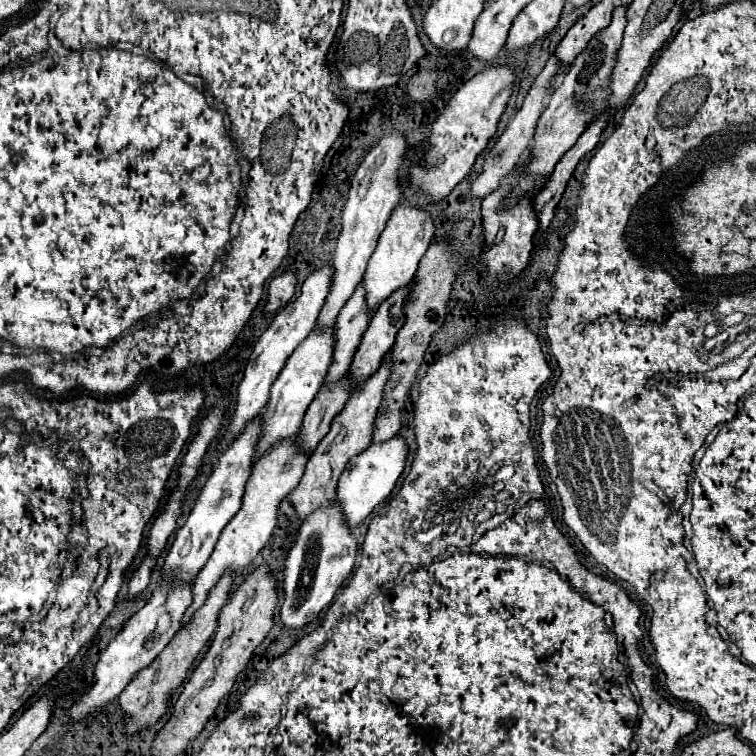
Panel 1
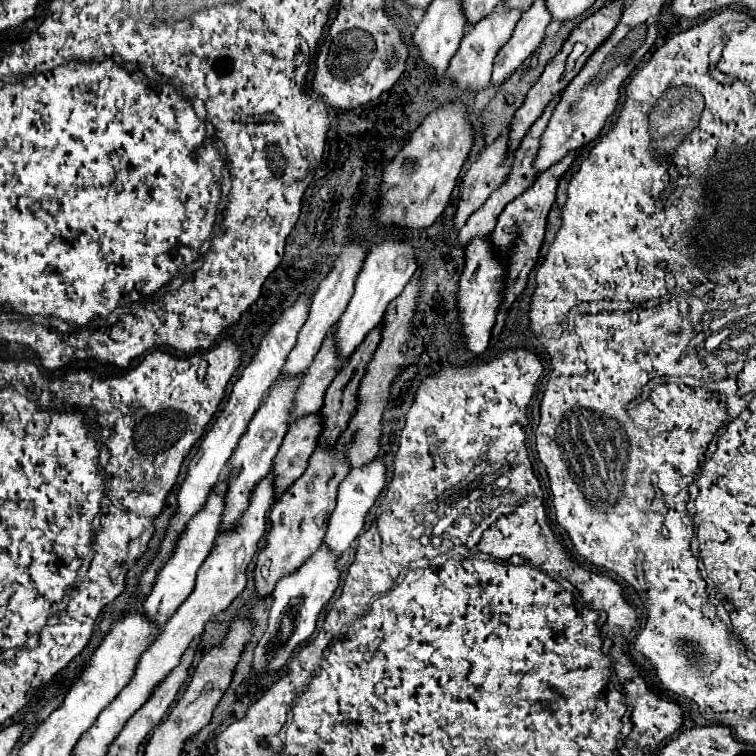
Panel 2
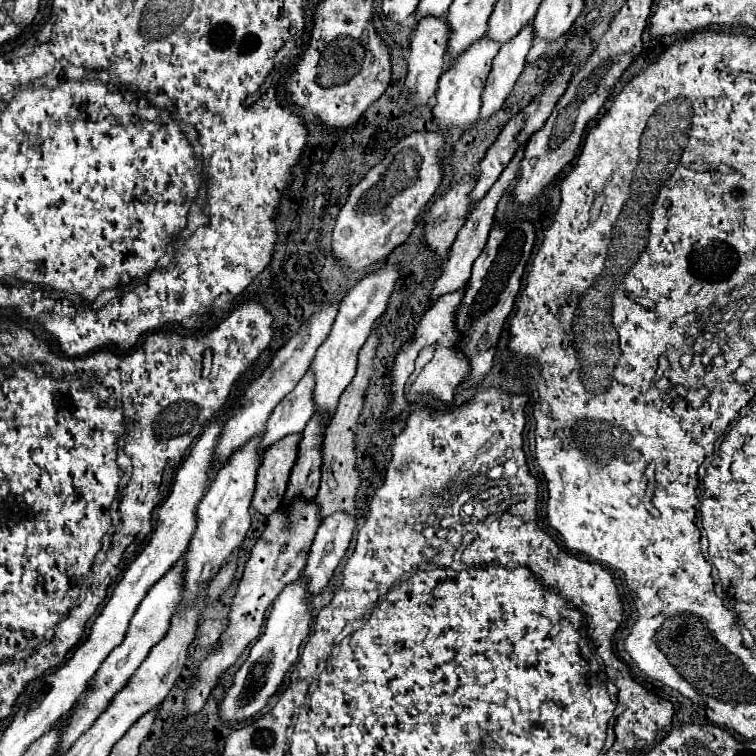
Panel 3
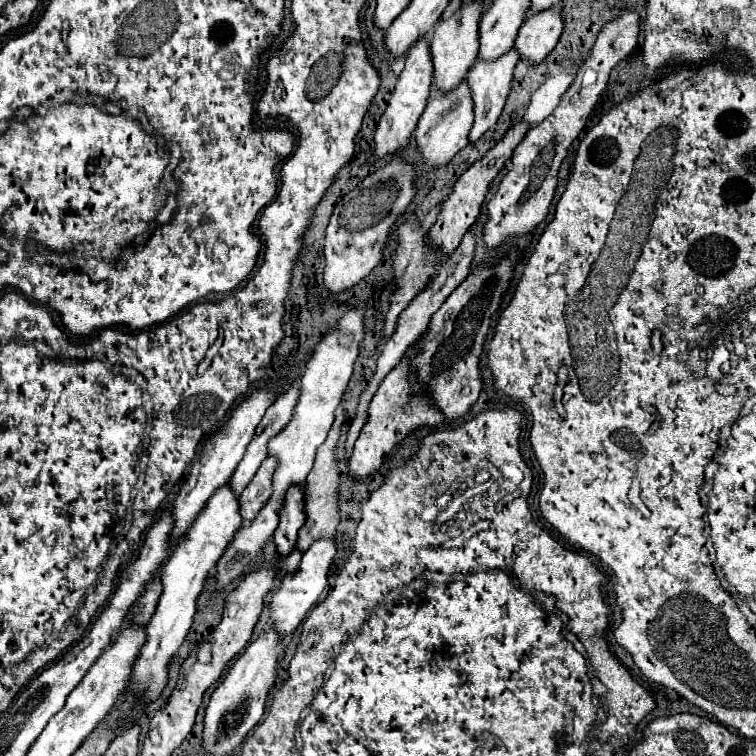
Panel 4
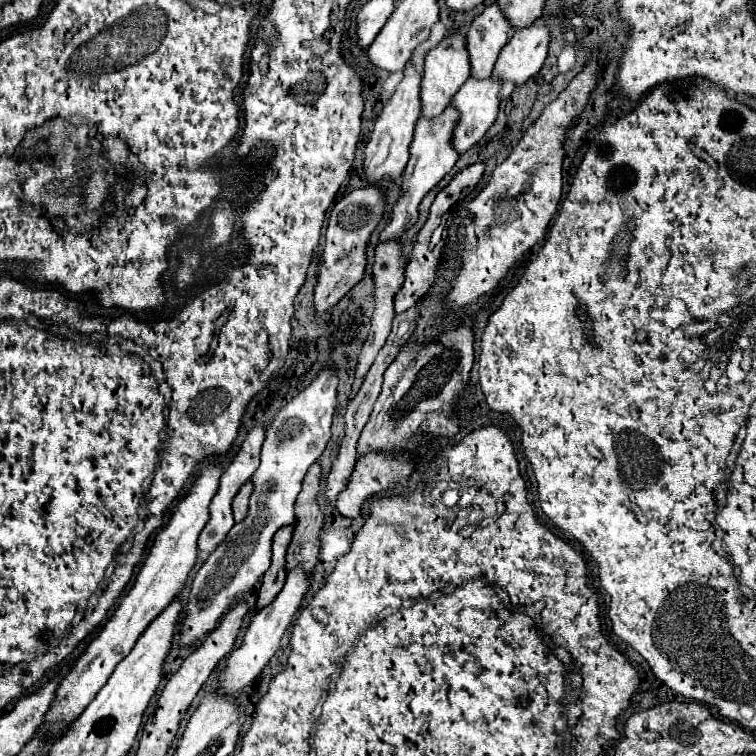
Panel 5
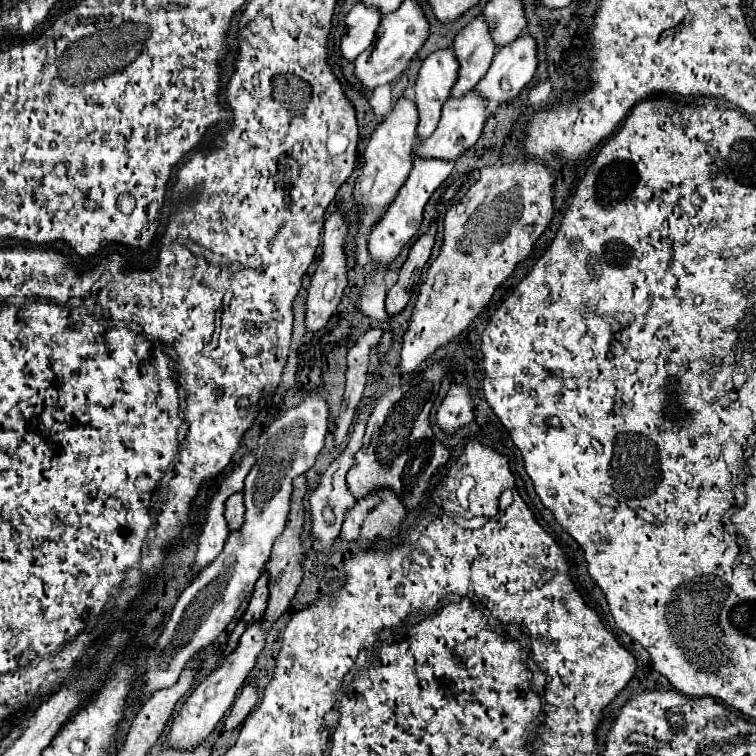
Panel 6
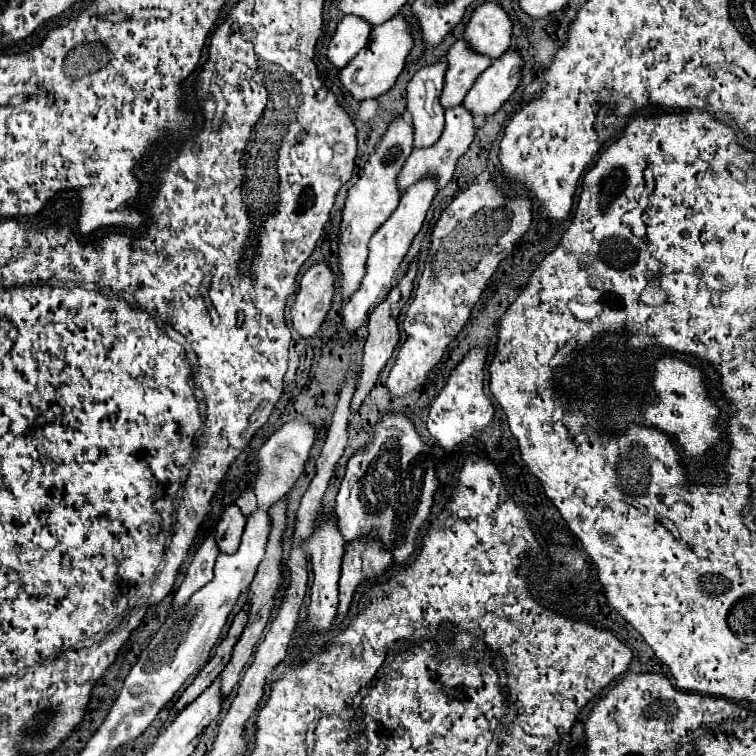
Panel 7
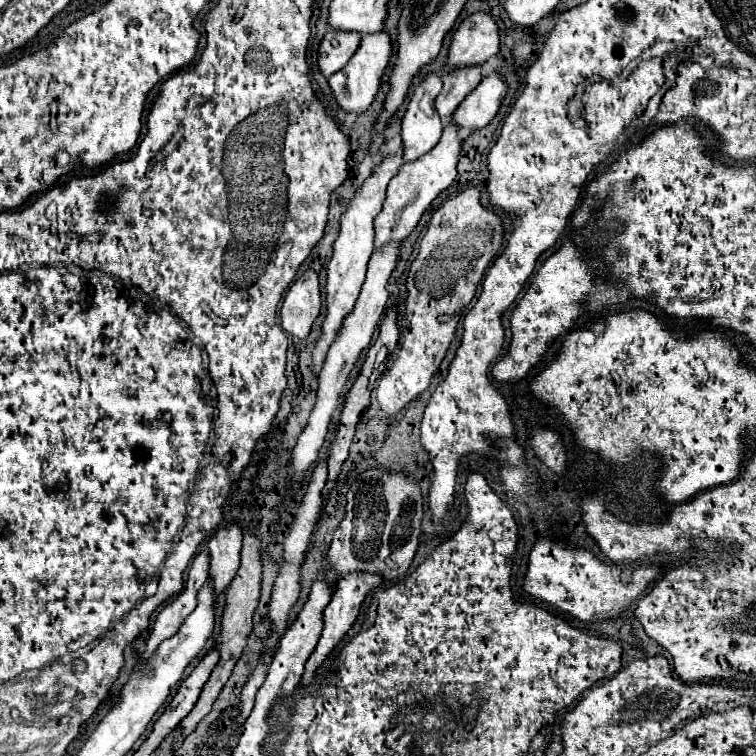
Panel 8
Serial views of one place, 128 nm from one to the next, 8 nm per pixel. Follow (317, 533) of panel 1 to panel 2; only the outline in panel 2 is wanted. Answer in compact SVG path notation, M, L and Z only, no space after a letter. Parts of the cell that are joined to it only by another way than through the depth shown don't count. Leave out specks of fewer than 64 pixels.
M324 544L296 574L288 574L280 578L272 592L272 610L270 610L270 620L268 620L268 630L260 638L256 650L254 650L254 672L256 674L266 674L280 670L292 652L306 642L314 630L316 630L316 620L324 608L324 604L332 598L340 584L340 554L328 554L324 550Z

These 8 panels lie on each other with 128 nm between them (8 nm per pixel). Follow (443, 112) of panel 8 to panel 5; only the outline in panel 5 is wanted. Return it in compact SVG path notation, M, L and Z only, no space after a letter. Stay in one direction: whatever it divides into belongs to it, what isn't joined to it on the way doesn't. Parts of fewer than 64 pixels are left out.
M496 2L474 18L466 34L472 76L488 78L492 74L494 62L500 50L508 44L510 34L512 26L508 26L508 20L504 18L504 12L498 10Z

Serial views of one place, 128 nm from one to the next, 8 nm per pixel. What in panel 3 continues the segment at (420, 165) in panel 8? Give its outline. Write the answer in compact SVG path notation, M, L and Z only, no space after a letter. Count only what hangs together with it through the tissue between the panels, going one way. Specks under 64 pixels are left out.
M528 22L520 30L520 34L516 34L516 38L508 40L500 48L498 56L492 62L492 72L486 78L480 120L486 120L504 104L504 100L512 92L518 76L526 66L526 54L532 48L532 42L534 42L534 26L532 22Z

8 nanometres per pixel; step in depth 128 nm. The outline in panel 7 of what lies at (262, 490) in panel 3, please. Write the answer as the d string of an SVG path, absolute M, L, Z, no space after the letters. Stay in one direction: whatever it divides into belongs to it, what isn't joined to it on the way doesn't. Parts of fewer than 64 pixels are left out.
M230 504L222 512L220 522L216 524L216 542L218 542L218 548L222 552L232 554L238 550L240 538L244 532L244 524L246 524L246 518L236 504Z

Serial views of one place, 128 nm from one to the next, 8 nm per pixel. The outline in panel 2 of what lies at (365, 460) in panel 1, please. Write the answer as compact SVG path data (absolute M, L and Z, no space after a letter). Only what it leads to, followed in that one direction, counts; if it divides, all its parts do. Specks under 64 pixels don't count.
M374 458L374 462L368 462L368 466L360 466L360 468L350 470L346 480L342 480L338 486L338 504L328 520L324 544L330 546L330 550L334 550L336 554L344 554L352 546L352 542L358 538L358 534L364 528L366 514L370 512L370 508L378 500L384 486L386 486L386 462L382 458Z

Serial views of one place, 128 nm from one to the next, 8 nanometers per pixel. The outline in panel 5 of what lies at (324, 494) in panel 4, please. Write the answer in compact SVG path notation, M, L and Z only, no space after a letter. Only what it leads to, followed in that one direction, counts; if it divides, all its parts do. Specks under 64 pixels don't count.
M314 462L302 482L302 492L296 500L296 528L286 554L286 570L302 566L306 572L312 572L318 562L318 552L322 546L320 532L326 524L326 514L318 504L320 476L322 466L320 462Z

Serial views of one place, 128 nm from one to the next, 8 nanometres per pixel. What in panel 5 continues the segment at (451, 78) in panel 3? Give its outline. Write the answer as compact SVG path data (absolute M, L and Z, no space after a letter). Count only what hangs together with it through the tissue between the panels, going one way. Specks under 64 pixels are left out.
M448 106L444 110L444 114L436 116L436 118L424 118L420 116L416 122L416 130L414 130L414 140L410 144L410 162L404 170L402 176L402 196L398 198L394 210L392 210L392 220L390 224L382 230L380 234L380 242L402 236L402 232L406 228L410 228L416 218L418 218L418 204L420 200L452 170L452 166L458 160L458 152L452 150L452 126L456 126L456 118L460 116L460 112L454 106Z

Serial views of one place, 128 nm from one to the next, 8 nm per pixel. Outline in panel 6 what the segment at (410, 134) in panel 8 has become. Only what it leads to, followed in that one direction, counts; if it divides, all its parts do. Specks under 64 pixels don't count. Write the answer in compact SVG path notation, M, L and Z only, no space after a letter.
M452 48L432 52L424 62L416 78L416 106L420 112L418 138L428 138L440 122L440 110L456 84L460 64L456 62Z

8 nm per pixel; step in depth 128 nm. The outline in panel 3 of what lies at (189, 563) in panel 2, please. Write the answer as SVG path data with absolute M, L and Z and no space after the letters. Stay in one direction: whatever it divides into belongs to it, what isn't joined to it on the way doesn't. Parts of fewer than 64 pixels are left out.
M180 558L152 588L150 592L146 594L146 598L140 602L134 618L130 620L130 626L128 626L128 632L126 632L126 638L120 646L116 646L108 658L102 662L102 666L98 668L98 672L94 674L94 678L90 680L90 686L88 690L84 692L84 696L76 702L74 706L74 712L70 714L68 718L68 726L62 730L62 742L60 742L60 754L64 750L68 750L68 746L72 746L72 742L82 734L86 732L92 722L100 716L100 712L108 706L108 702L114 698L116 692L120 692L128 678L136 672L136 668L142 664L142 660L148 656L148 652L152 650L154 644L158 644L164 634L168 632L168 626L170 626L170 618L174 616L174 612L178 610L178 604L184 596L184 558Z

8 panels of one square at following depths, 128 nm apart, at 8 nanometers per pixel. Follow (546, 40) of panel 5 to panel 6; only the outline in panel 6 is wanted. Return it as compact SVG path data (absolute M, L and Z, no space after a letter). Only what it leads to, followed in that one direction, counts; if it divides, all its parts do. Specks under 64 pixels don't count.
M522 34L508 46L502 46L494 56L488 74L476 84L474 90L496 102L516 98L536 74L536 48L538 44L530 34Z

